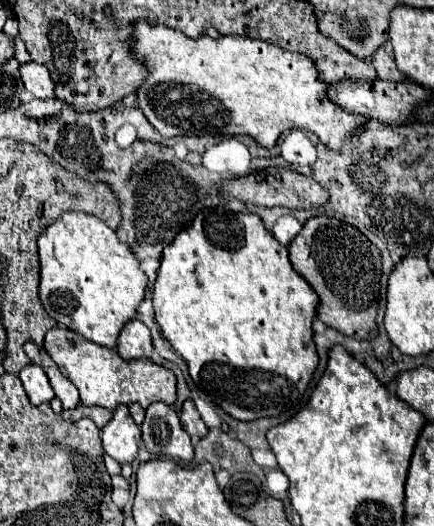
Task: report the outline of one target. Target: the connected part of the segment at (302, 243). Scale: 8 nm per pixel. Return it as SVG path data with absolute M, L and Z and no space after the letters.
M329 215L311 217L289 245L289 259L321 299L317 317L343 335L375 339L383 261L381 251L353 225Z

